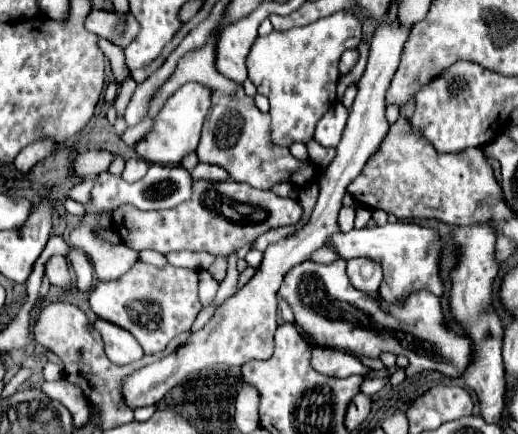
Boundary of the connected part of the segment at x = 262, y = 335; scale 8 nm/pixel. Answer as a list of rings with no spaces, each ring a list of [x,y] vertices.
[[[385,19],[377,25],[371,39],[371,53],[365,75],[357,83],[357,97],[353,101],[353,107],[349,109],[349,121],[345,125],[339,145],[335,147],[337,155],[319,175],[319,199],[311,213],[309,223],[303,229],[299,229],[295,235],[267,247],[263,263],[257,267],[251,281],[245,287],[241,287],[231,299],[219,305],[215,309],[215,315],[207,321],[207,325],[201,331],[189,335],[189,339],[185,341],[185,345],[179,347],[179,351],[129,375],[127,383],[123,385],[123,395],[127,399],[127,405],[131,405],[133,409],[143,405],[155,405],[169,389],[173,389],[177,383],[182,383],[191,374],[198,374],[217,365],[242,366],[247,361],[269,359],[273,355],[275,349],[273,335],[277,329],[275,295],[279,291],[279,285],[291,267],[307,261],[309,255],[315,249],[323,247],[323,243],[331,239],[333,233],[339,233],[337,213],[341,209],[343,191],[347,191],[351,179],[355,179],[361,173],[367,159],[377,151],[379,143],[383,141],[383,135],[387,133],[389,123],[385,117],[385,107],[387,107],[385,93],[399,67],[399,57],[407,37],[409,29],[403,27],[397,19]]]

